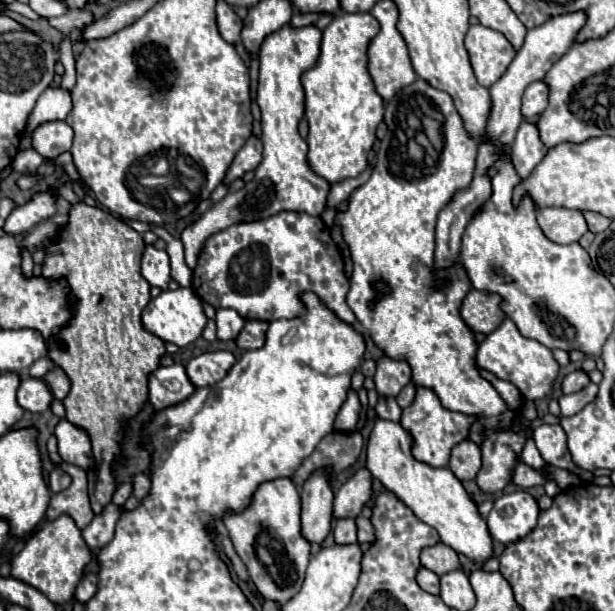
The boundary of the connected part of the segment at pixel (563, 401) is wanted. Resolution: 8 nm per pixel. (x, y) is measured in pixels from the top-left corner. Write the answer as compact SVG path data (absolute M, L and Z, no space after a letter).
M590 382L586 388L582 388L580 392L574 392L570 396L560 396L560 408L562 408L562 416L572 416L578 410L582 410L586 404L590 404L590 400L594 400L598 392L598 386L594 382Z

